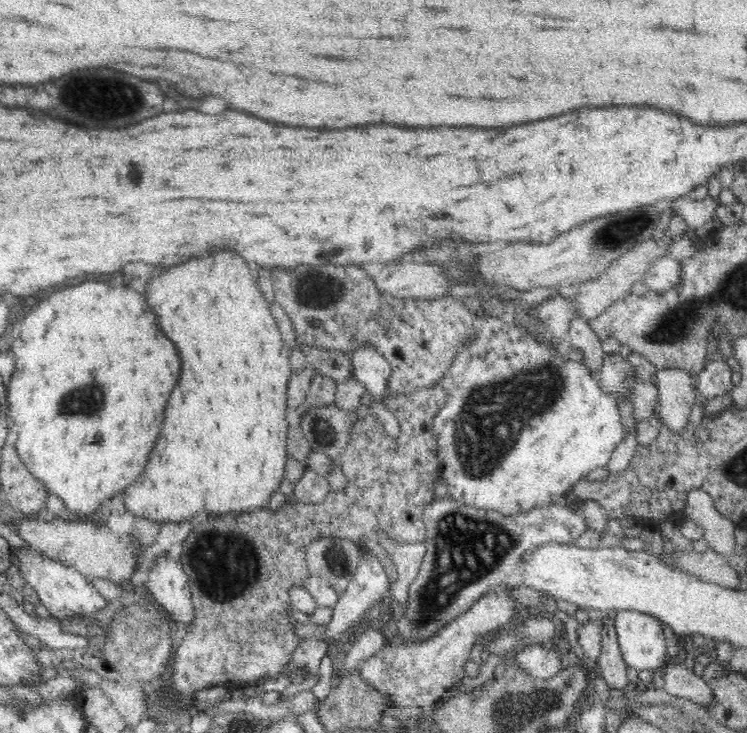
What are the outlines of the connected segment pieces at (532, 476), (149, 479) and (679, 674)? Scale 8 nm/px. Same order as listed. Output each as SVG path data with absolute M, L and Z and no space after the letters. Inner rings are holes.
M489 314L483 319L480 318L473 337L457 350L451 365L438 380L445 392L445 401L433 416L433 434L437 438L441 480L447 486L448 497L464 505L486 509L489 512L500 512L503 516L514 516L520 512L528 512L530 509L549 506L556 498L569 491L578 480L588 477L595 468L606 467L612 451L626 438L628 429L620 421L622 416L614 395L608 395L602 391L600 374L601 371L590 371L582 355L574 351L572 346L554 348L550 346L550 342L540 342L536 336L528 334L526 328L506 324Z
M232 250L208 254L208 256L202 256L202 258L188 258L182 264L170 266L164 272L160 270L156 276L152 276L146 282L146 304L148 304L148 308L158 316L160 328L166 334L166 338L172 340L176 350L184 356L180 356L182 358L182 376L180 376L176 388L172 390L172 394L168 398L168 406L166 406L166 412L164 412L164 428L160 430L160 438L156 440L156 446L154 446L150 460L146 464L146 470L144 470L144 474L138 476L136 484L132 484L122 493L123 504L132 516L146 517L152 523L160 525L184 522L184 520L189 520L194 516L202 518L228 516L228 514L234 514L234 512L242 514L250 512L251 508L266 506L272 492L279 490L288 456L286 437L289 426L286 421L286 410L288 409L286 391L291 375L290 351L280 336L280 329L278 329L278 324L272 315L270 303L262 296L260 290L252 290L254 288L252 284L256 286L257 282L254 282L254 276L252 276L248 264L244 262L244 258L240 258Z
M682 660L671 661L662 668L664 676L663 689L668 694L683 696L698 704L710 706L715 703L712 689L702 677L696 676L694 670L687 668Z

